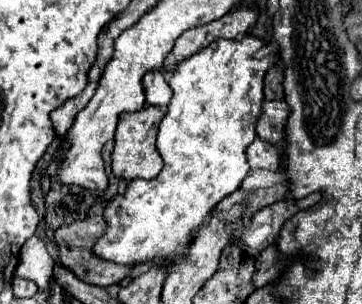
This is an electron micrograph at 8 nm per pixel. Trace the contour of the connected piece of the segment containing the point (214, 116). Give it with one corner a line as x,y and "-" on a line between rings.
250,34
234,38
234,42
218,38
218,42
210,42
206,50
198,50
174,68
168,76
174,96
156,140
164,168
152,180
132,180
124,196
110,200
106,208
108,230
98,238
94,254
118,264
184,256
190,246
190,232
224,196
238,190
250,170
246,148
256,138
264,76
278,58
278,54
268,54
258,60
256,54
262,46
266,42

